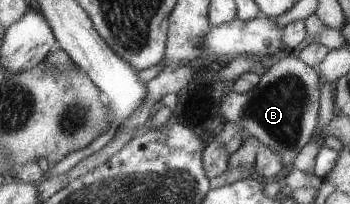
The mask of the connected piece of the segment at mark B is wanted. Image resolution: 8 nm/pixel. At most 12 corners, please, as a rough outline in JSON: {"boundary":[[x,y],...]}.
{"boundary":[[289,54],[220,112],[285,171],[319,125],[321,76]]}

